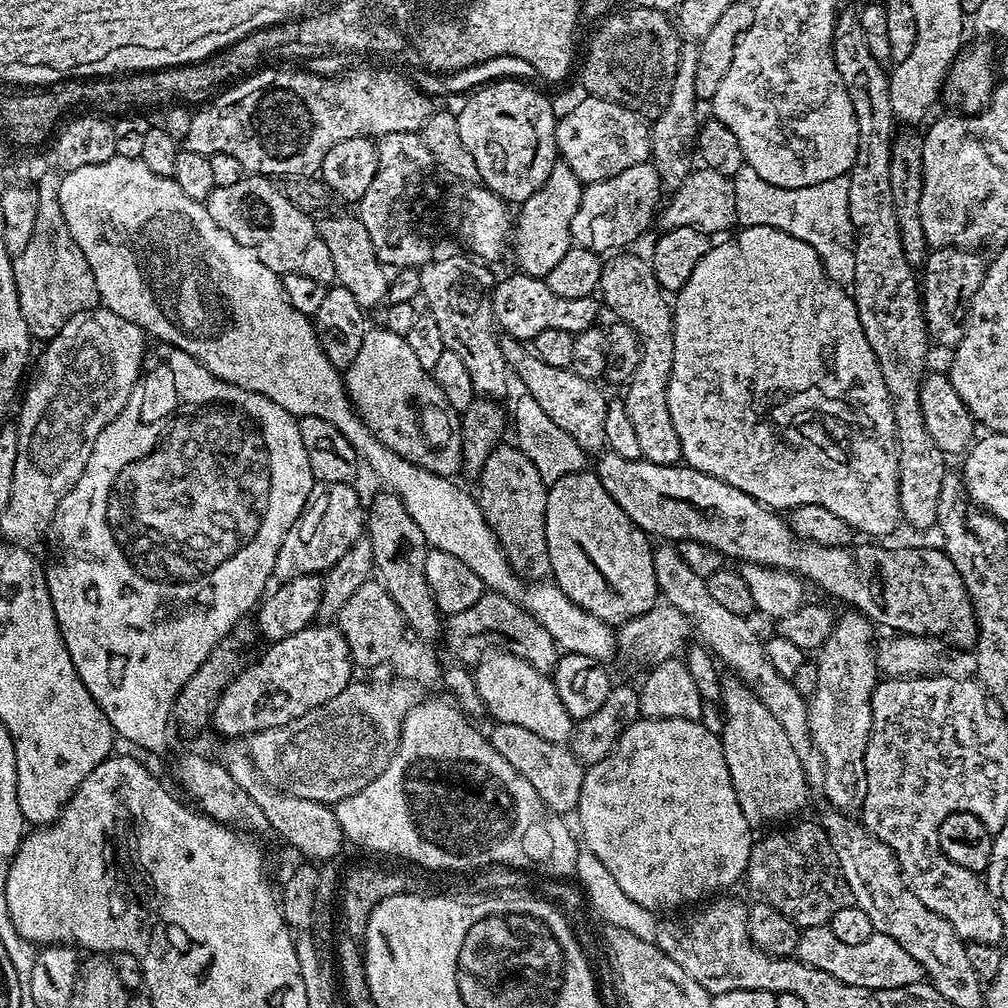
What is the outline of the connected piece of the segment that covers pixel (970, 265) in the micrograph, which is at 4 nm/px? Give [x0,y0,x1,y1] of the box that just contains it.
[922,246,986,350]

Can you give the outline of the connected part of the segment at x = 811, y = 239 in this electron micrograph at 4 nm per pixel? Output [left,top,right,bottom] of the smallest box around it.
[731,163,856,285]

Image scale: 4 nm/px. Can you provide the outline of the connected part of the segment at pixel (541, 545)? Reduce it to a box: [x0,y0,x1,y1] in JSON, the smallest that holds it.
[480,444,550,578]

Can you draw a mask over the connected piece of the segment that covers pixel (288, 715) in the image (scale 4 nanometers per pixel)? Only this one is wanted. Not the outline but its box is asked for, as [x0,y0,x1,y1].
[211,622,354,738]

